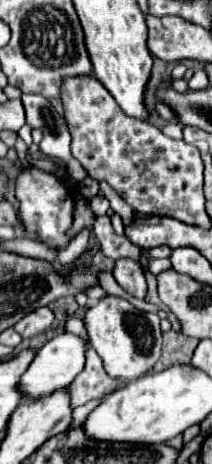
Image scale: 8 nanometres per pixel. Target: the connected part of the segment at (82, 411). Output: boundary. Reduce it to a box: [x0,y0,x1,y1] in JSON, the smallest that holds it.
[71,397,103,427]

